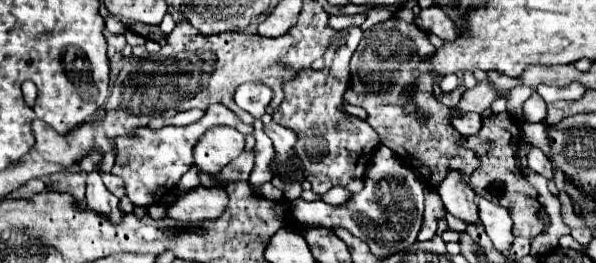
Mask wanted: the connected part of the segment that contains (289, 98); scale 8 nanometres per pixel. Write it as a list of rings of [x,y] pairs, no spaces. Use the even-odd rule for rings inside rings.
[[[352,25],[340,31],[340,37],[332,37],[326,53],[324,67],[320,71],[312,71],[308,67],[300,69],[292,81],[284,83],[284,99],[280,107],[274,111],[274,121],[296,131],[298,141],[294,151],[302,161],[306,179],[311,183],[312,190],[324,194],[333,187],[328,181],[335,178],[335,186],[339,185],[360,191],[364,187],[364,173],[370,161],[370,153],[374,153],[378,135],[368,125],[368,121],[360,121],[342,111],[342,97],[348,89],[350,81],[350,60],[358,43],[362,39],[362,29]],[[312,167],[318,167],[312,171]],[[326,183],[326,186],[322,186]]]

